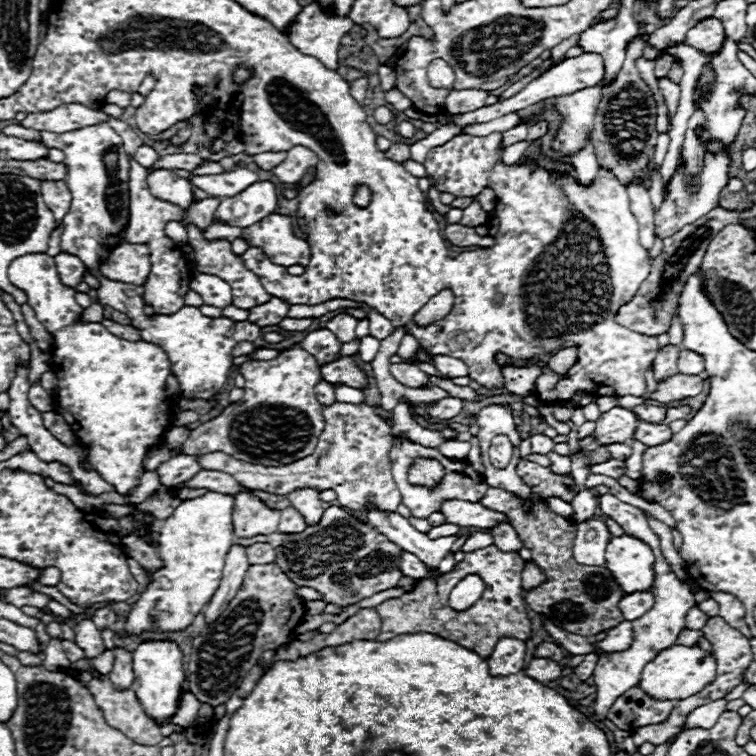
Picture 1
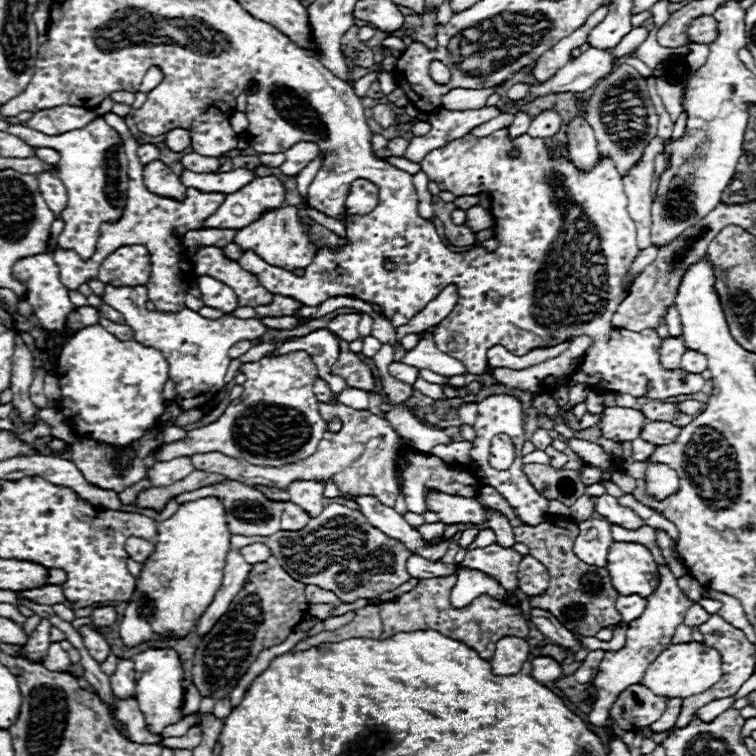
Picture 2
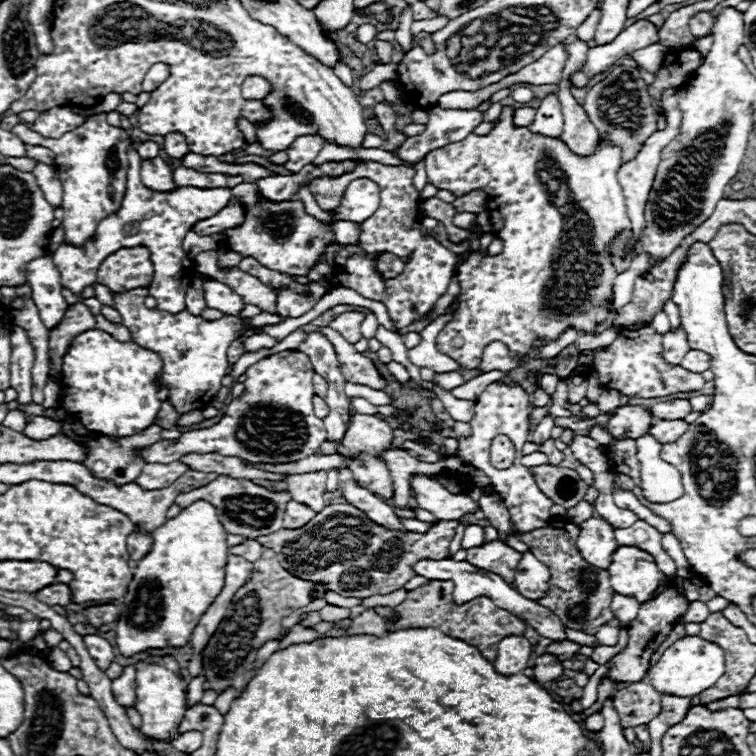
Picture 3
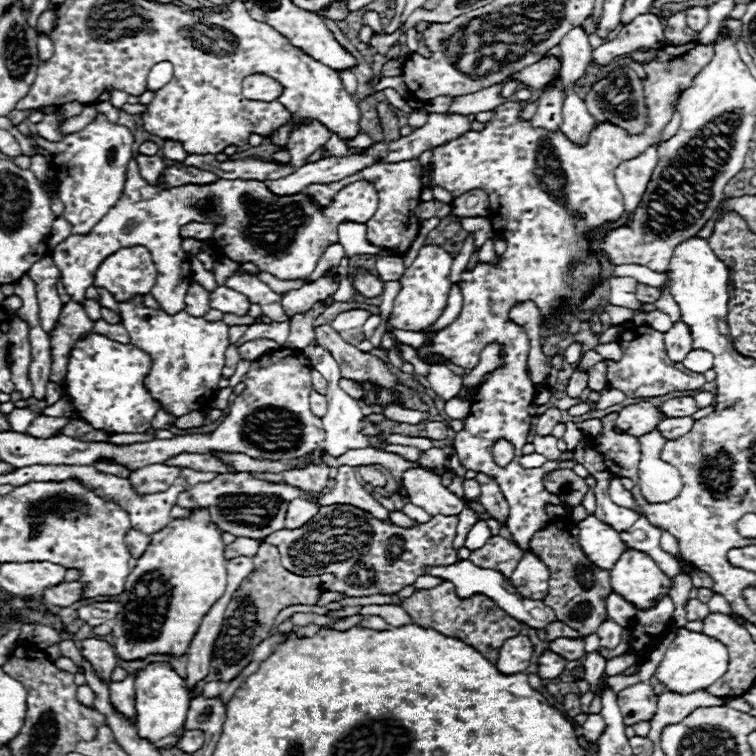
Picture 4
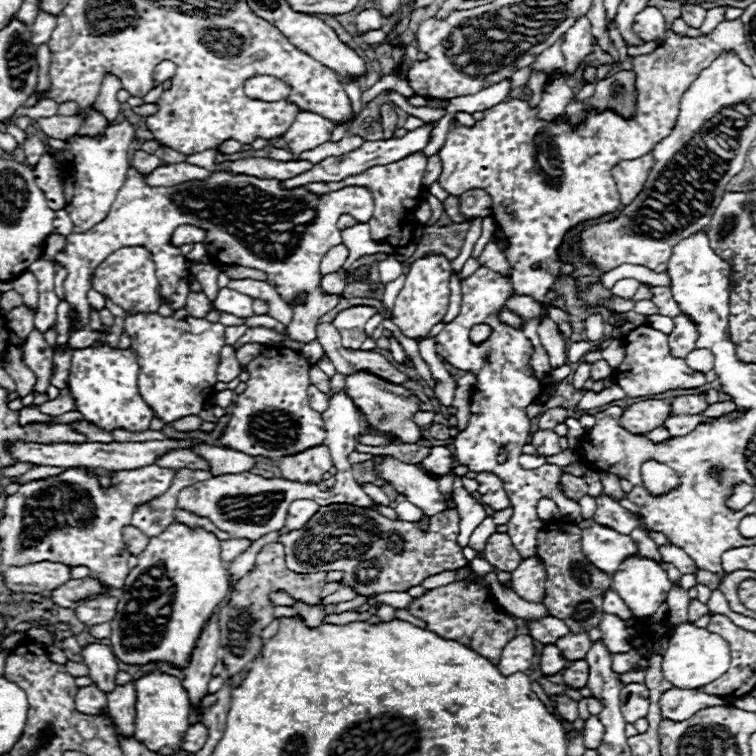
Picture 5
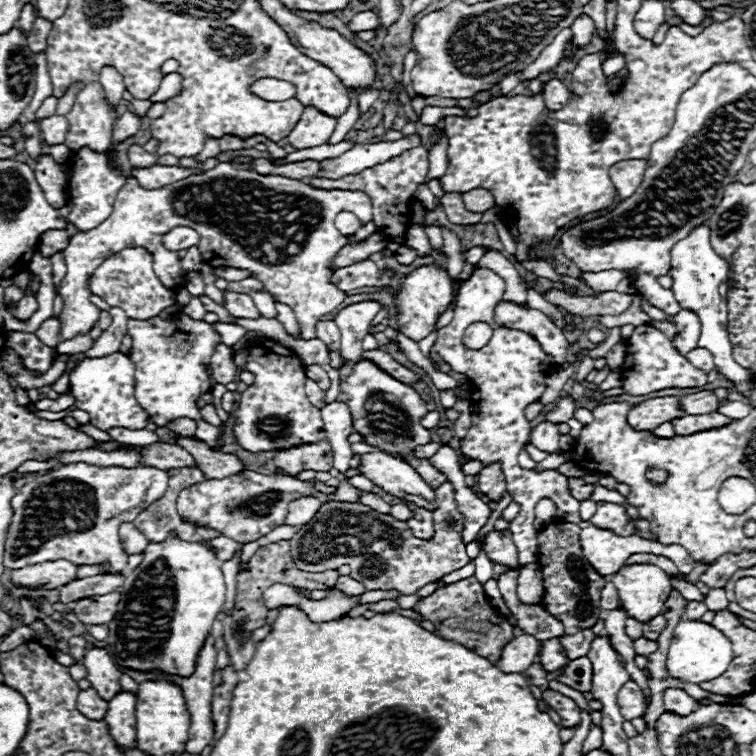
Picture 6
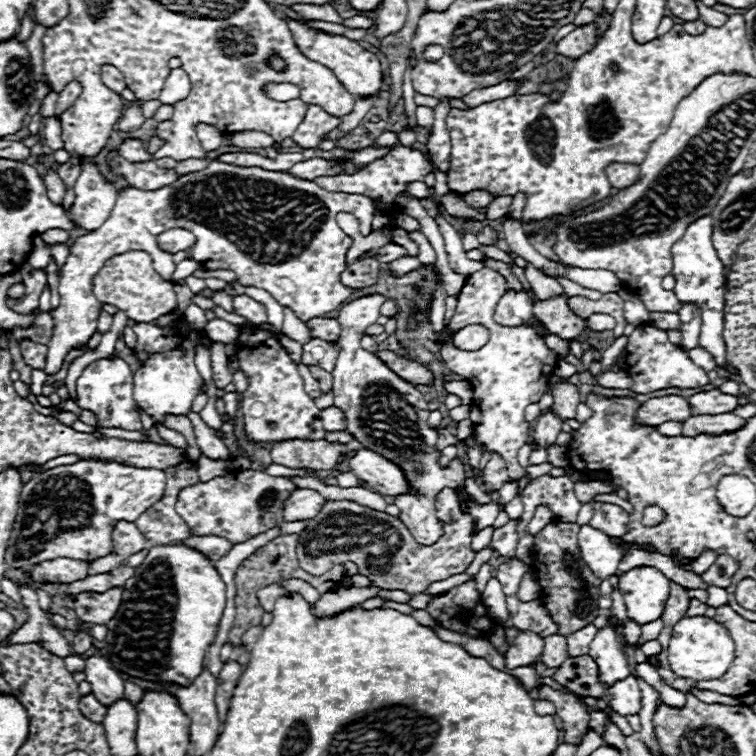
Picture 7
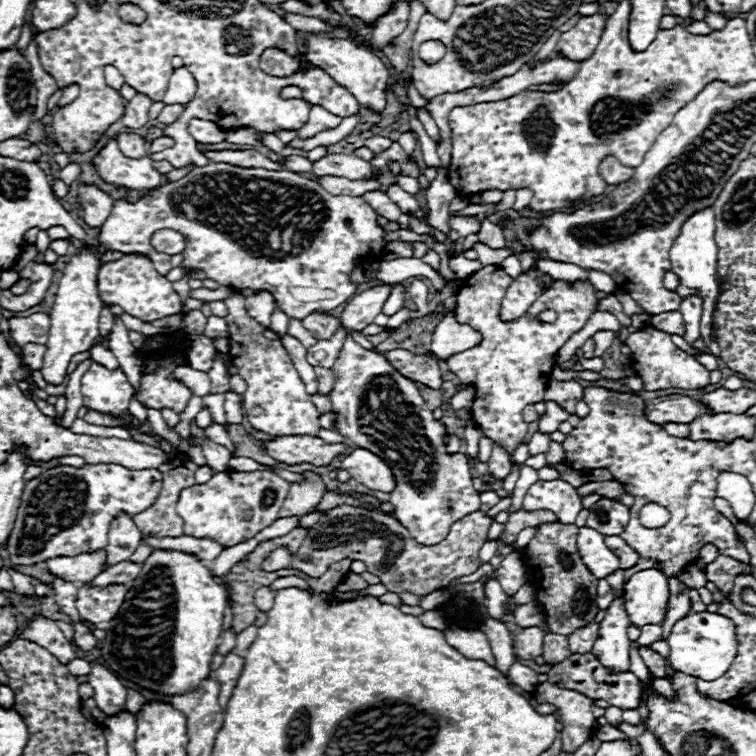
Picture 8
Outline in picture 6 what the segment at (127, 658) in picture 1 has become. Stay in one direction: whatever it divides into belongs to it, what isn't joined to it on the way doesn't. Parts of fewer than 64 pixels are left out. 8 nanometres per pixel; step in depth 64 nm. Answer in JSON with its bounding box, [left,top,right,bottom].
[104,692,136,748]

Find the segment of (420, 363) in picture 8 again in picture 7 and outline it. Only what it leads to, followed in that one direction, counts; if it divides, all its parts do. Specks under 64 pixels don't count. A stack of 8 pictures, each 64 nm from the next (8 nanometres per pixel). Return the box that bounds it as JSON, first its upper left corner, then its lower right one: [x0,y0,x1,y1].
[376,350,434,384]

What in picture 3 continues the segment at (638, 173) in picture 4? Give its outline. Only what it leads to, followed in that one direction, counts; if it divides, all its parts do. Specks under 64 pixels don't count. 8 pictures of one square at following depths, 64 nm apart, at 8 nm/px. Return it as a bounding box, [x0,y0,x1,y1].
[618,88,682,240]

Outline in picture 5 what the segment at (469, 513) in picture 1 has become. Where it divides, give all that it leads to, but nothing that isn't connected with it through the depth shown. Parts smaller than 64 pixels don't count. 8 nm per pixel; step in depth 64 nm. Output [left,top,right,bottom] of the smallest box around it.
[374,456,456,516]

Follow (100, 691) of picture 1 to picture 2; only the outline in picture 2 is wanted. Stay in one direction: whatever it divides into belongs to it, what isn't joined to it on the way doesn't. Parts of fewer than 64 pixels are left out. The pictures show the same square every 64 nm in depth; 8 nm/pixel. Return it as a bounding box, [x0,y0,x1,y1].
[114,696,162,744]

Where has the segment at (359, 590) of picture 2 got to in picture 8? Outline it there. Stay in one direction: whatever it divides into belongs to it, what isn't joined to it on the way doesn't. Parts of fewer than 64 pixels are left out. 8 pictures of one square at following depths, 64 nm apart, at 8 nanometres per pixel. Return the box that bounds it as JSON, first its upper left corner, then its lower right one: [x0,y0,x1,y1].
[264,504,492,596]

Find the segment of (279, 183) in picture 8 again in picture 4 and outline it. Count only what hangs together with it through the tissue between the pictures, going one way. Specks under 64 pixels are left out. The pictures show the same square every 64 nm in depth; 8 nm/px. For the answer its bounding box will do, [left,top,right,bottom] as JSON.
[52,156,378,350]

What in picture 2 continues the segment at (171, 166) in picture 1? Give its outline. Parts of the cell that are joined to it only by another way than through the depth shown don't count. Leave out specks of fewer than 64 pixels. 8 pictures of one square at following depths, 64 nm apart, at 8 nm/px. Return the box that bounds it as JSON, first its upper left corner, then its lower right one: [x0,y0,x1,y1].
[180,152,220,172]

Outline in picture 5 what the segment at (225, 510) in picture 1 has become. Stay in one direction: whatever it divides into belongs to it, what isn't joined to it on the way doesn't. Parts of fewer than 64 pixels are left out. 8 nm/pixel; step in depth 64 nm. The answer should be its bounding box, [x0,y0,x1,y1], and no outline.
[110,522,228,666]

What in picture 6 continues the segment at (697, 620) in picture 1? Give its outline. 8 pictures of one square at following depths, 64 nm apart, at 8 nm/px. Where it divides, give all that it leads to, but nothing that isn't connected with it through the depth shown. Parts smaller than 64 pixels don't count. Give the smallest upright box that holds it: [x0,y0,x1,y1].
[682,602,708,620]

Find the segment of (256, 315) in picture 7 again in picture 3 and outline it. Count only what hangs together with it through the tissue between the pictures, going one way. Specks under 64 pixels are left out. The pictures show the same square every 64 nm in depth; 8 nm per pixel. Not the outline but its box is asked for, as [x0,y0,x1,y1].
[202,280,244,314]

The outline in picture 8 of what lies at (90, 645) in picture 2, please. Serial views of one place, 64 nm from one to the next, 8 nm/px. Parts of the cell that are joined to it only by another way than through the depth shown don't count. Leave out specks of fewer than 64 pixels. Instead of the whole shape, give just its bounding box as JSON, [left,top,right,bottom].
[88,662,126,716]

